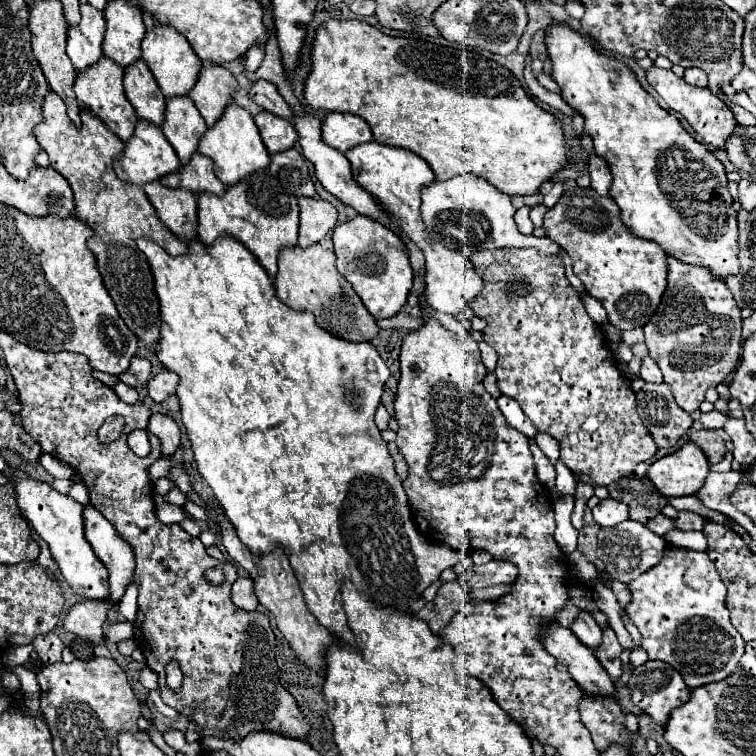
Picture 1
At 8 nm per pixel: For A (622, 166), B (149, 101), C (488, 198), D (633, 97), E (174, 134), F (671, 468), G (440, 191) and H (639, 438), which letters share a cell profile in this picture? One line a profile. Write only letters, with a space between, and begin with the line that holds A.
A D
B
C G
E
F
H

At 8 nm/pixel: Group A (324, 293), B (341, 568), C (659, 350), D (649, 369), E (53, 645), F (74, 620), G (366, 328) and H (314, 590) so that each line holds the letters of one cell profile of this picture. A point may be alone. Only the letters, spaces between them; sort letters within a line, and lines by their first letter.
A G
B H
C
D
E
F

